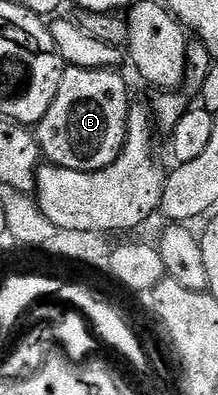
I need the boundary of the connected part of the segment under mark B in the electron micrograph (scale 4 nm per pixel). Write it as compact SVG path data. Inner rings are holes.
M68 66L65 69L62 84L58 84L58 96L54 96L54 104L50 104L50 112L46 112L46 116L42 116L42 120L34 127L36 143L40 146L41 155L51 165L82 172L94 172L118 160L118 156L124 150L124 141L128 135L128 107L130 105L128 86L124 83L120 72L116 68L99 70L98 68Z

